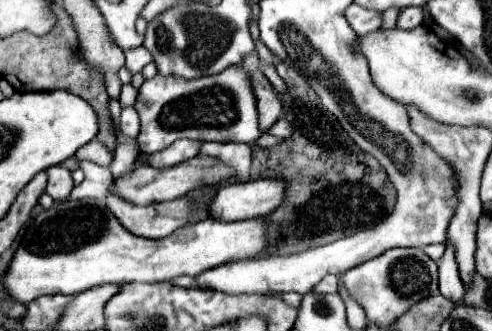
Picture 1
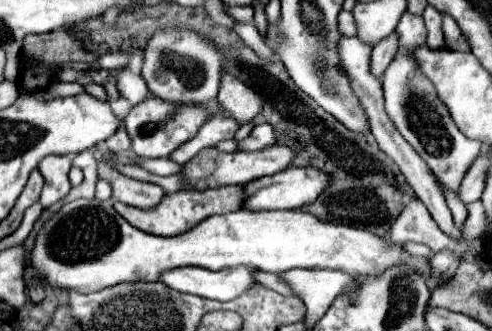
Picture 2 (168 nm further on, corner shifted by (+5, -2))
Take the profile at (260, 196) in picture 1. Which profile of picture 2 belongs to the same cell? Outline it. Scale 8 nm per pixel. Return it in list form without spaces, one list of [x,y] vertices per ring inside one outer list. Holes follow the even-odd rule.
[[[287,168],[270,176],[265,176],[259,182],[275,182],[271,186],[259,188],[255,194],[245,198],[243,208],[247,210],[295,210],[305,204],[315,202],[319,192],[327,188],[331,176],[323,170],[315,168]]]

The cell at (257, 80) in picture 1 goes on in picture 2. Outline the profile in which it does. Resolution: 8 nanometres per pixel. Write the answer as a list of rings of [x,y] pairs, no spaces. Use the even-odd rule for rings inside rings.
[[[231,74],[221,76],[217,100],[223,106],[223,110],[235,116],[241,124],[253,120],[253,116],[257,116],[263,108],[261,96]]]

